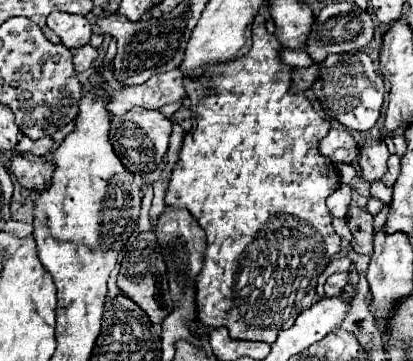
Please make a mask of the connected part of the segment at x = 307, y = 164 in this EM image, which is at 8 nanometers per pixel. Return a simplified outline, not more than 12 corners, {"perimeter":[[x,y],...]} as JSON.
{"perimeter":[[254,22],[164,202],[200,322],[274,344],[340,254],[330,122]]}

